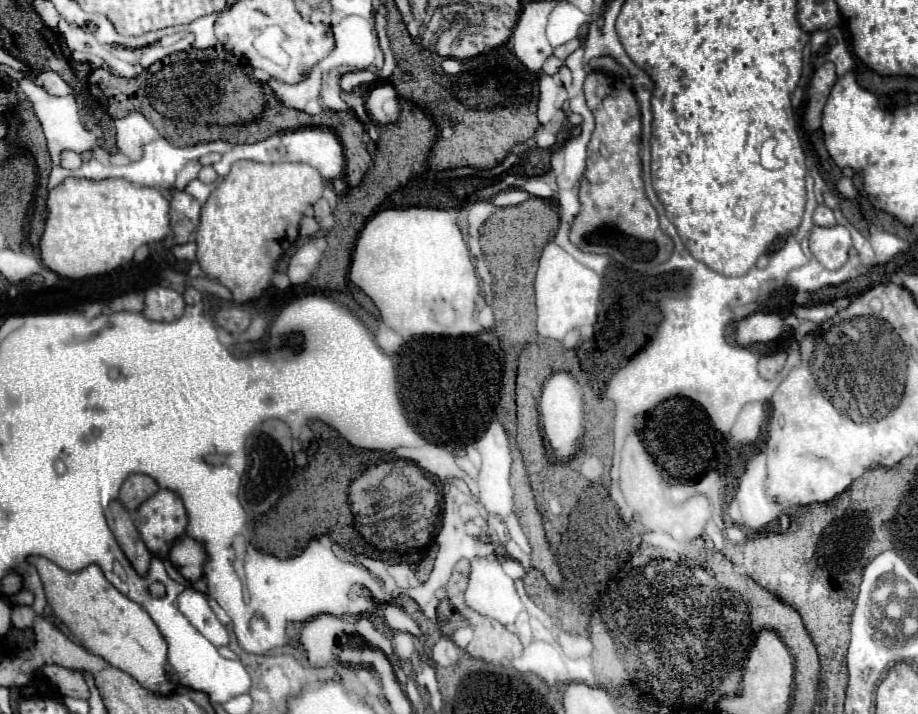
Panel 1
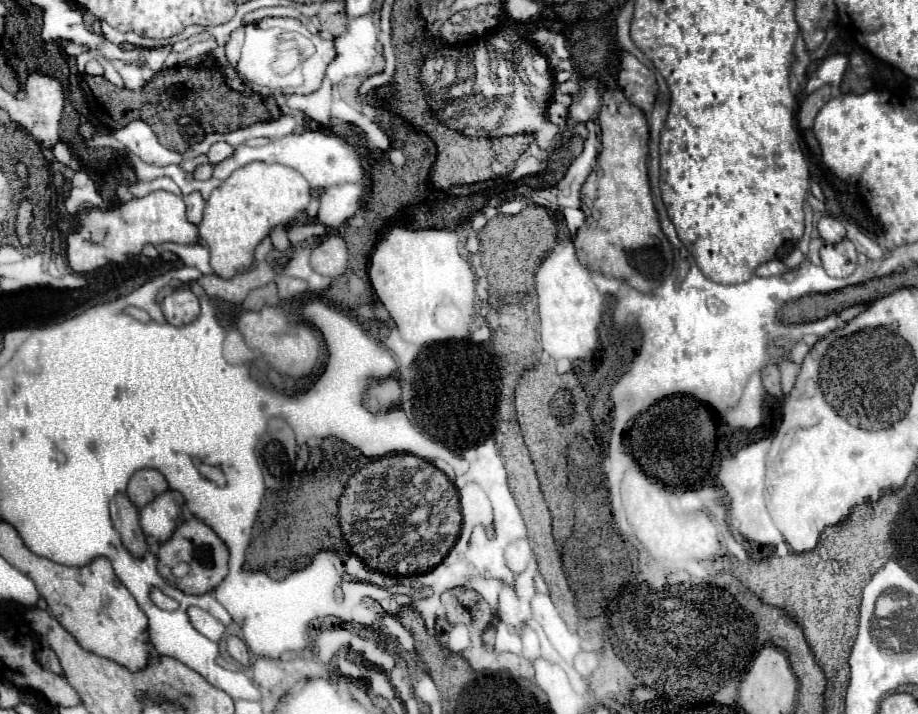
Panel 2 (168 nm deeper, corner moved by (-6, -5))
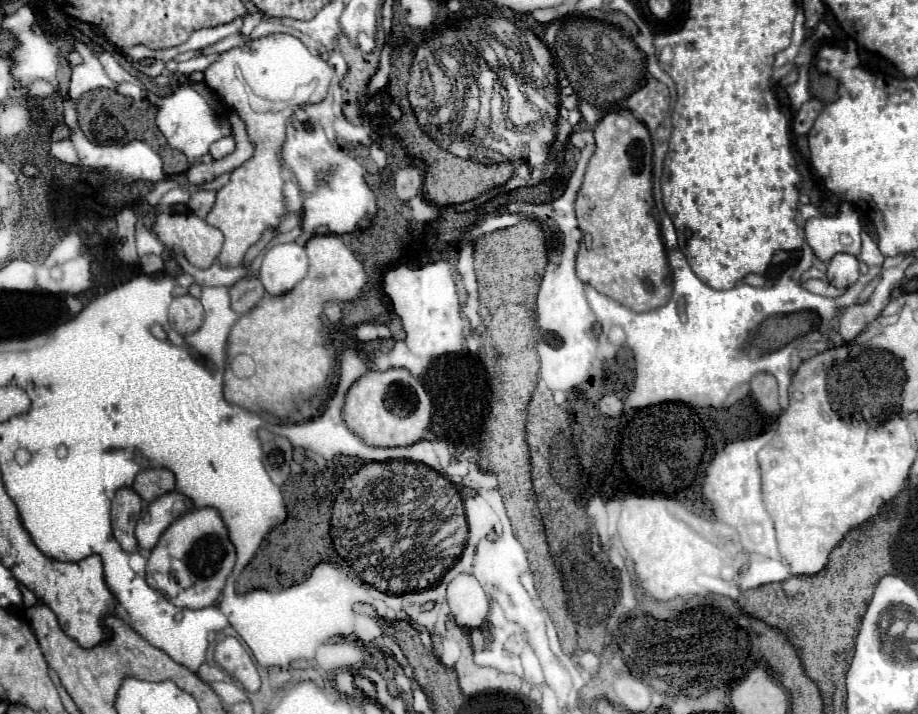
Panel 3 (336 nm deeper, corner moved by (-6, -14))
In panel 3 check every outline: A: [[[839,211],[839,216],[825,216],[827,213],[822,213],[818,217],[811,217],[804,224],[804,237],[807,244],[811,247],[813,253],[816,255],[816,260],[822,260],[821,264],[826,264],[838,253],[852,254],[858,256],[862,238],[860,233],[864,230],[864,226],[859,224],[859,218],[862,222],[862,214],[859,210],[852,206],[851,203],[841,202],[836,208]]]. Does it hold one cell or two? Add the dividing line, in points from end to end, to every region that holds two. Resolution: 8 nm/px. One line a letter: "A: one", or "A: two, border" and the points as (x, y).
A: one

